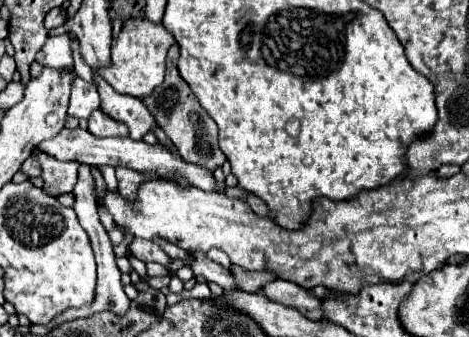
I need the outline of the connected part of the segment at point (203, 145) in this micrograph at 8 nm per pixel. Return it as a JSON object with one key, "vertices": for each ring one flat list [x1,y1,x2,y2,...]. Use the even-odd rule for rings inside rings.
{"vertices":[[175,43,167,51,167,73,165,73,165,81,163,81,161,89,155,91,151,97,145,97,143,103,155,115,155,119,159,121,159,127,175,143,179,155,183,155,185,161,195,161,197,165,207,165,207,169,213,171,217,165,223,165,227,159,219,147,219,129,217,129,217,123,203,111,203,107,197,101,197,97,193,95,191,87,179,75,177,59,179,59,179,45]]}

